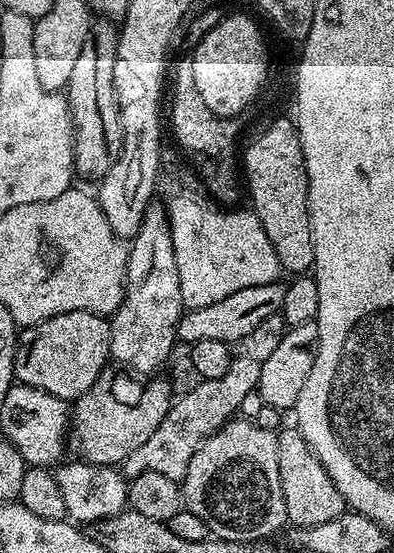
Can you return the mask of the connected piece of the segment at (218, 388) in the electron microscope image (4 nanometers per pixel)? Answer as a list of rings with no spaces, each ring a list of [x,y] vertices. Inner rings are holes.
[[[250,354],[234,355],[231,366],[227,366],[227,374],[223,378],[202,380],[191,394],[177,396],[169,405],[167,418],[159,422],[155,434],[139,446],[139,450],[125,459],[123,472],[126,477],[132,478],[144,472],[164,474],[167,478],[181,482],[187,474],[187,466],[191,466],[191,458],[195,450],[211,434],[218,432],[226,422],[238,415],[237,407],[250,395],[257,391],[261,362],[256,361]]]

